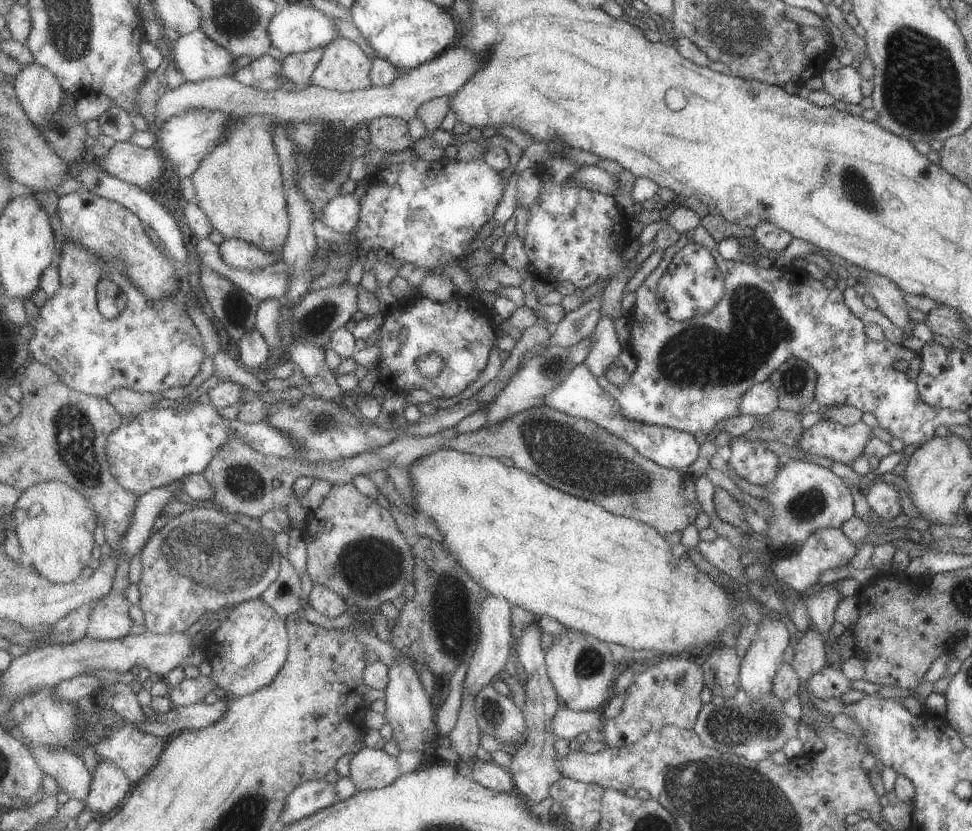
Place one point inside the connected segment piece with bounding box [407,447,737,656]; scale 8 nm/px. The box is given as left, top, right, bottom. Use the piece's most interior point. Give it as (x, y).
(616, 579)

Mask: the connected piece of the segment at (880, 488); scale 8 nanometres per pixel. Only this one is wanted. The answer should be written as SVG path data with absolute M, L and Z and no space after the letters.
M876 483L866 492L866 503L875 516L890 521L901 511L898 488L892 484Z

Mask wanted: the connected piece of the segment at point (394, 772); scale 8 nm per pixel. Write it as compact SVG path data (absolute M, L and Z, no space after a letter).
M365 746L351 759L350 777L359 791L385 788L401 775L395 759L382 749Z

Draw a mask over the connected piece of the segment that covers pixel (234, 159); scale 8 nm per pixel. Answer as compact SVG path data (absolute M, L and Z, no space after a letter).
M251 115L236 118L236 126L228 131L228 136L224 141L212 152L206 159L203 159L199 170L191 177L195 188L195 202L207 213L209 220L226 239L239 239L262 248L268 253L277 253L281 251L287 244L290 235L290 208L286 197L286 189L284 188L284 176L282 173L282 162L279 158L278 150L274 141L274 120L270 115Z

